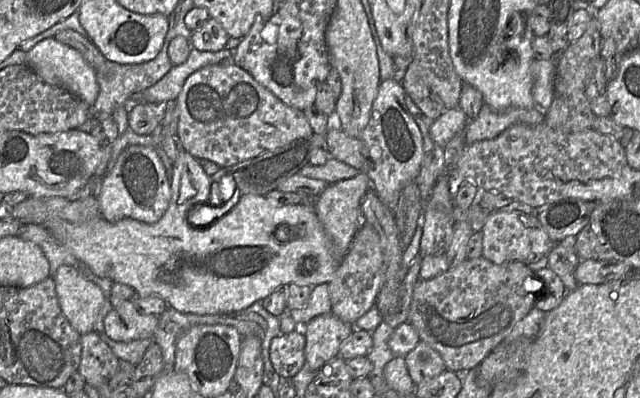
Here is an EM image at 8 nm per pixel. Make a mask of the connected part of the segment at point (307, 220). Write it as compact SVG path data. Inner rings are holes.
M183 151L178 159L172 164L173 174L170 181L171 199L169 206L159 221L153 224L143 223L131 218L124 218L117 222L111 223L106 219L98 218L80 224L68 222L48 222L45 227L51 235L61 244L66 246L70 252L80 261L82 261L96 276L108 278L109 280L121 283L133 288L139 297L157 296L163 299L169 307L183 313L198 315L208 314L226 314L242 310L249 307L256 301L262 301L275 290L286 288L290 284L298 286L315 286L321 283L329 283L334 276L341 259L337 258L332 241L321 222L318 219L315 210L315 202L303 202L300 204L274 204L266 196L256 194L246 194L240 197L240 200L228 213L219 218L215 218L216 209L222 207L234 195L234 189L226 182L226 190L223 194L223 202L210 203L212 195L210 194L211 176L208 176L202 169L198 159L190 153Z

